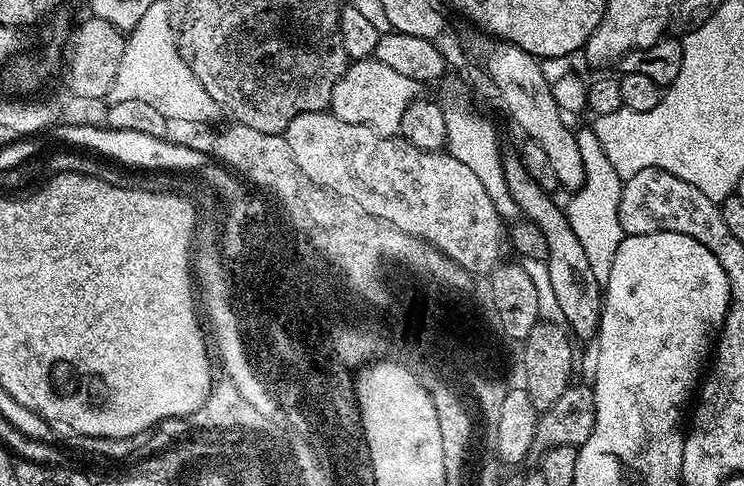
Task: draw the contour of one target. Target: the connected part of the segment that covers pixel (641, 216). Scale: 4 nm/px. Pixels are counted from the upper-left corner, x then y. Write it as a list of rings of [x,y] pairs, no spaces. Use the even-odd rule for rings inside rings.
[[[640,169],[625,180],[632,184],[632,188],[622,187],[619,202],[619,220],[625,235],[676,232],[698,238],[704,230],[711,227],[711,216],[717,215],[718,210],[712,200],[706,198],[696,187],[661,169]]]

